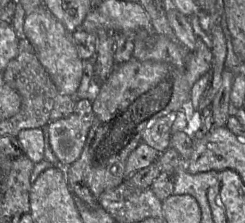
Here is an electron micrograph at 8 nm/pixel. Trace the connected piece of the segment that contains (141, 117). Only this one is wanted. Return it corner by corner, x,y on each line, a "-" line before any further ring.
196,36
195,50
182,68
168,62
131,58
117,65
92,101
94,120
80,157
65,167
65,176
76,199
89,207
100,205
100,195
126,180
125,166
131,152
142,142
143,131
154,121
179,111
190,101
191,89
212,64
212,49

